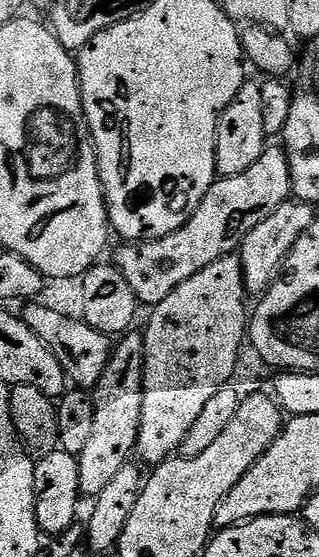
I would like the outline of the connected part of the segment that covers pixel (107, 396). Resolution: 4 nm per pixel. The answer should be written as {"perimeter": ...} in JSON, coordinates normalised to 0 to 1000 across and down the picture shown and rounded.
{"perimeter":[[[411,594],[357,614],[348,643],[292,700],[292,781],[266,810],[248,813],[254,838],[254,887],[295,896],[329,882],[345,864],[414,826],[436,795],[442,724],[448,722],[448,600]]]}

